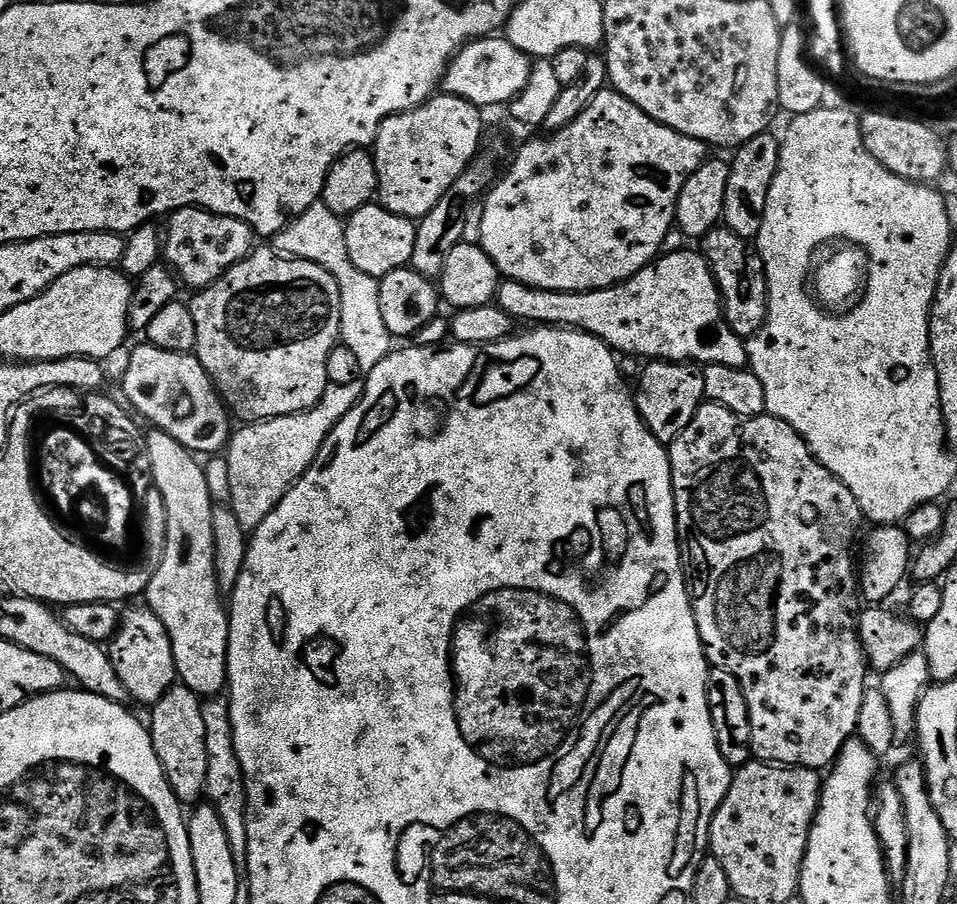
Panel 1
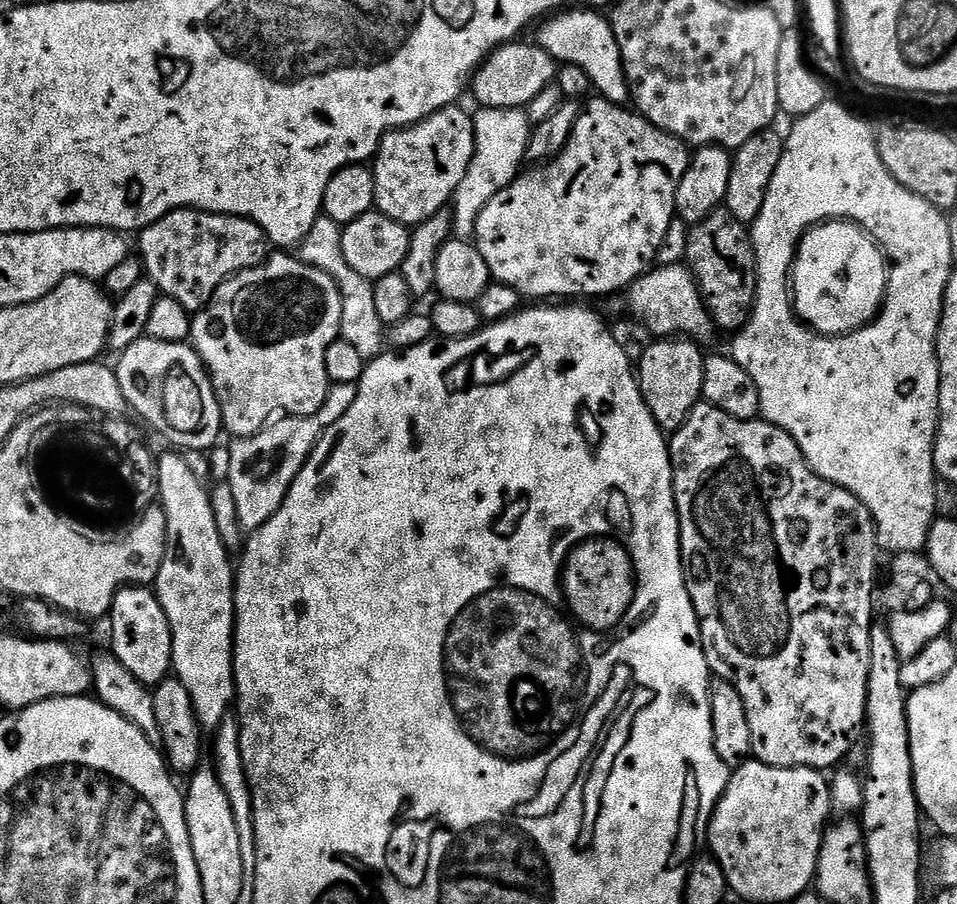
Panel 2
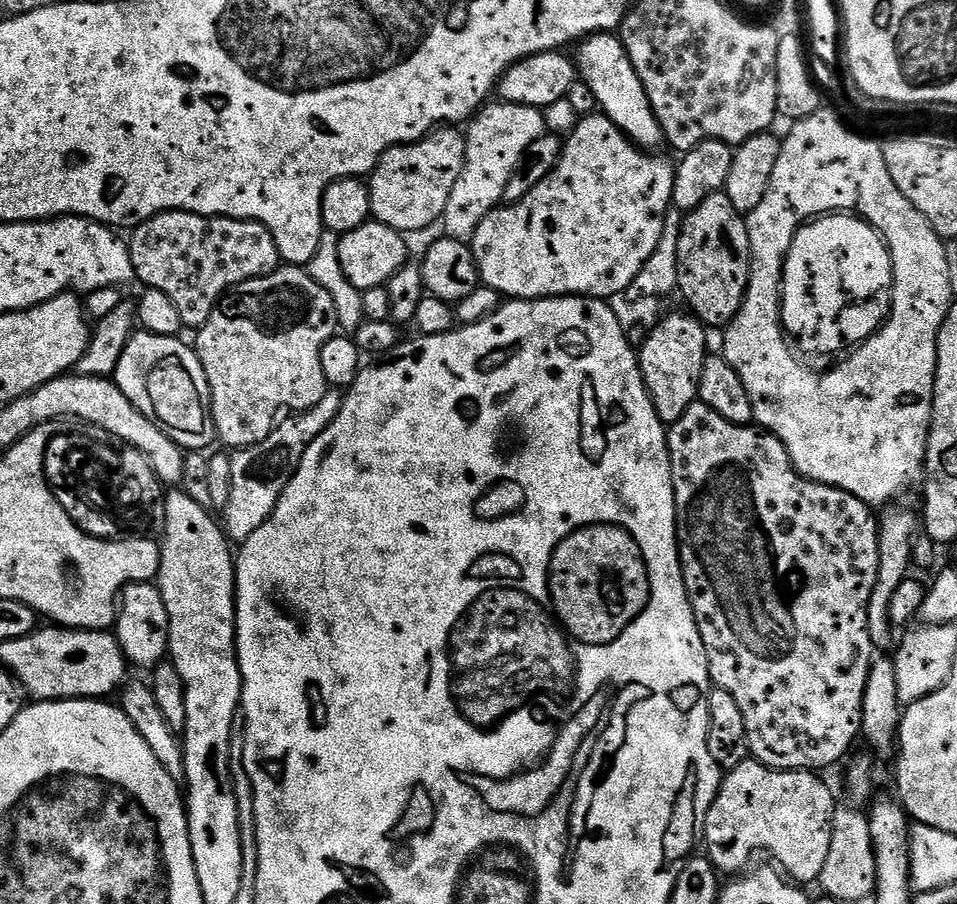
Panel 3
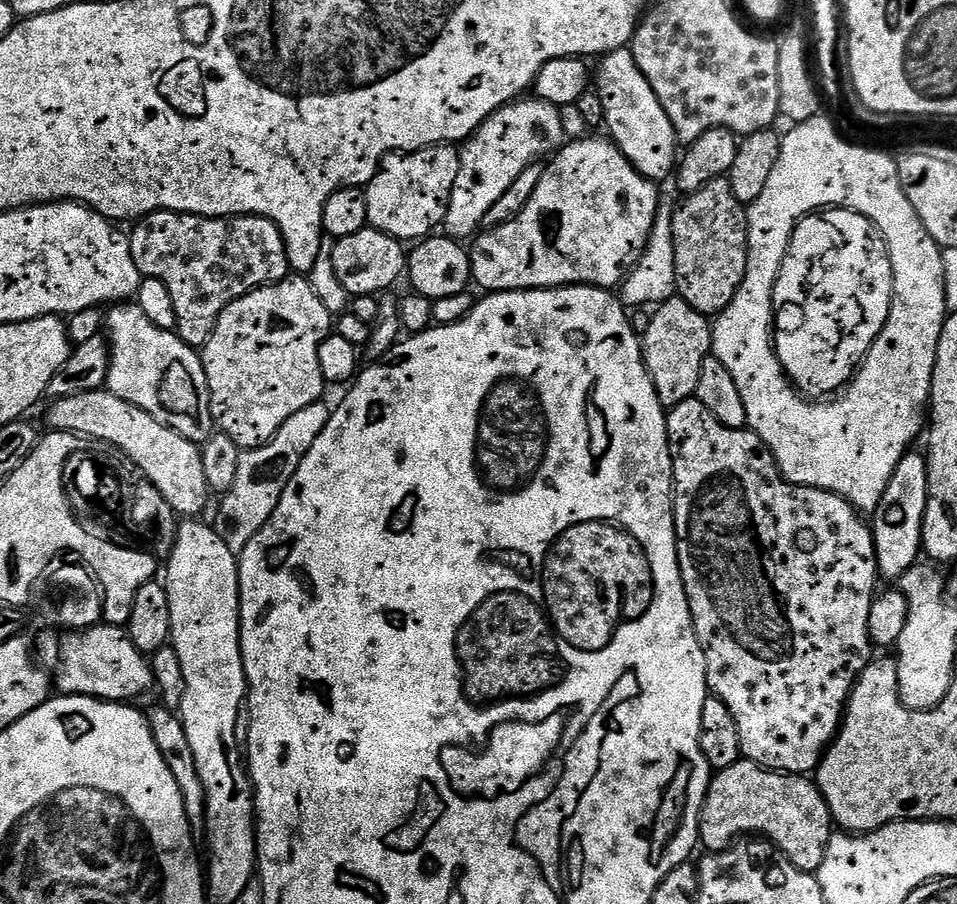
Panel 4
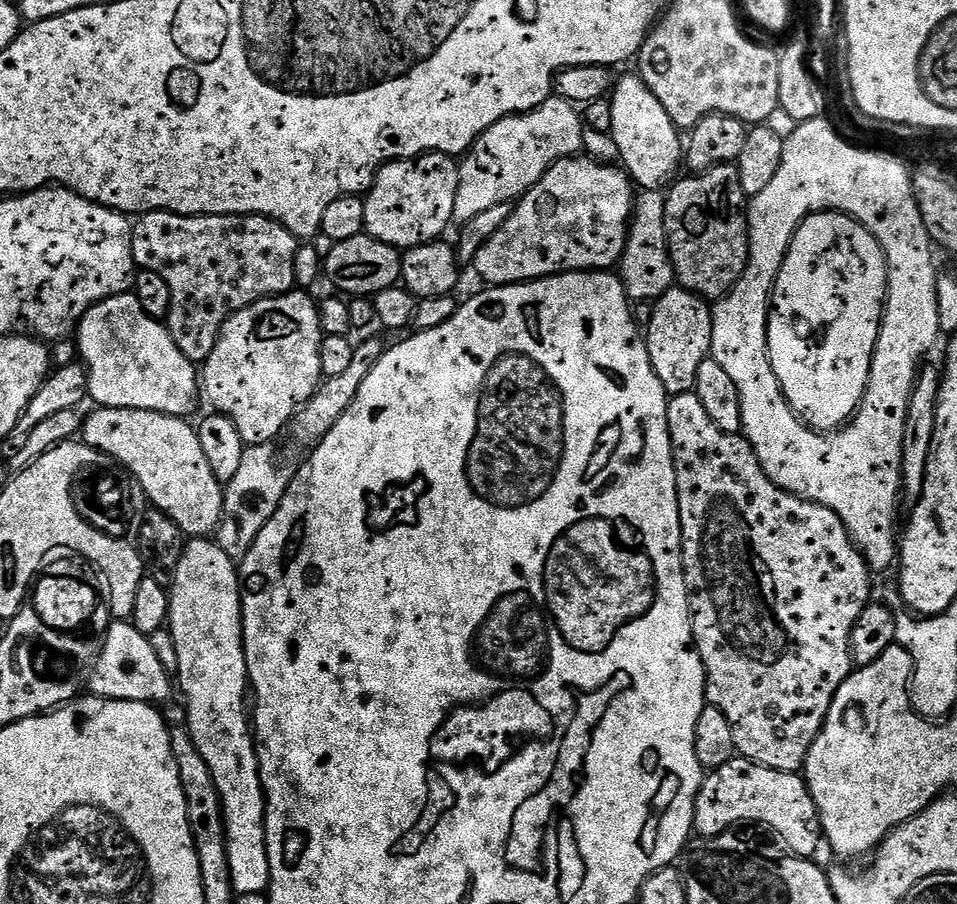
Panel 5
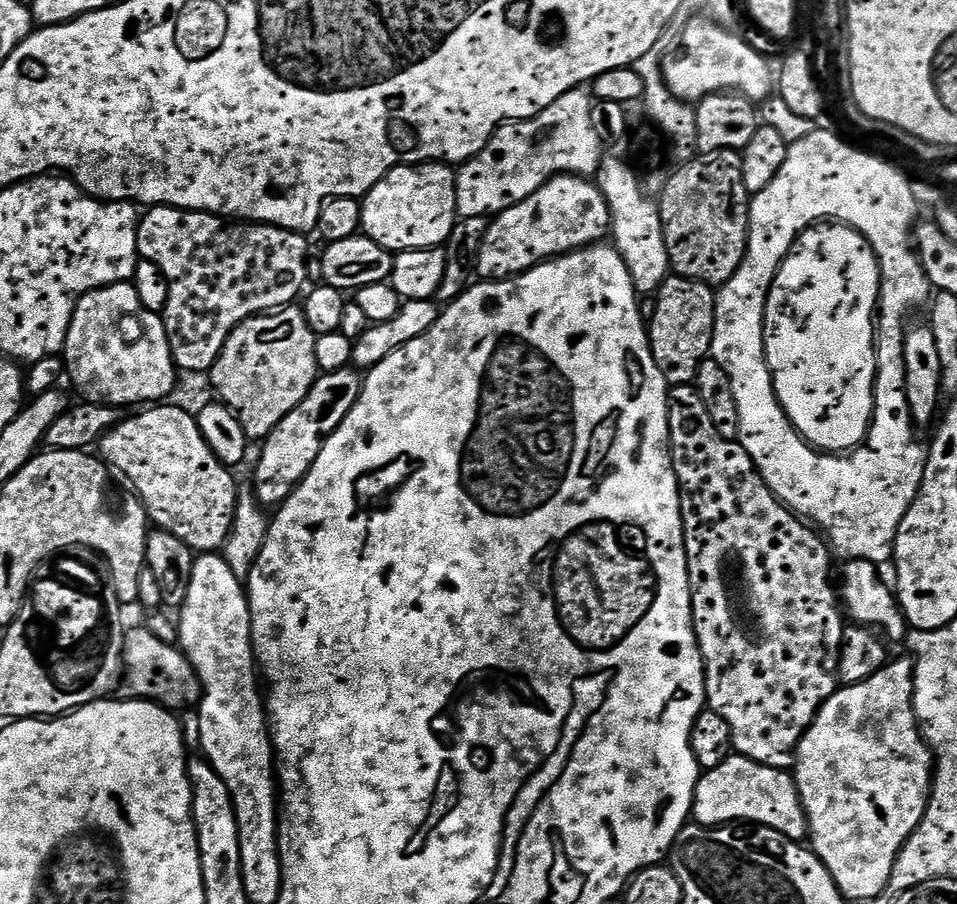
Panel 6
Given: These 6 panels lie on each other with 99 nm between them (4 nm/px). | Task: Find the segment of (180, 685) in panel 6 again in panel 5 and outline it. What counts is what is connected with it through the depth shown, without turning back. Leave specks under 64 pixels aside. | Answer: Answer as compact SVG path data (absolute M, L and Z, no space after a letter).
M116 620L108 625L104 649L94 665L86 688L101 700L133 700L134 702L160 702L172 696L174 680L168 677L169 665L157 654L151 639L136 629L128 620Z

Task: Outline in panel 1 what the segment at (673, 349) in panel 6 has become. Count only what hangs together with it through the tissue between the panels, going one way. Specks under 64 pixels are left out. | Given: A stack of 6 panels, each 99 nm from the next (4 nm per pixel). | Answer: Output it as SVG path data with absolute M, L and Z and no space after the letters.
M654 360L643 365L643 372L634 384L634 395L636 409L650 434L654 434L660 444L670 446L678 434L690 426L694 414L705 403L704 373L691 362Z

